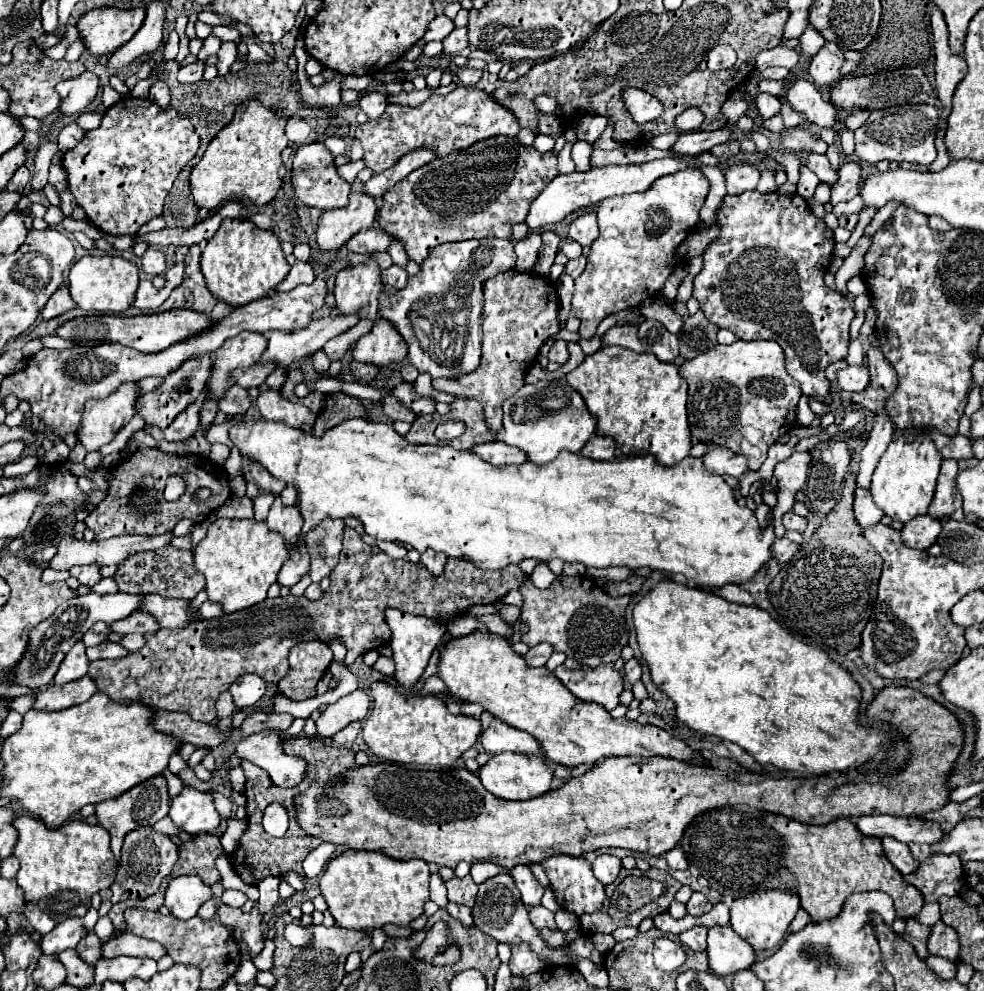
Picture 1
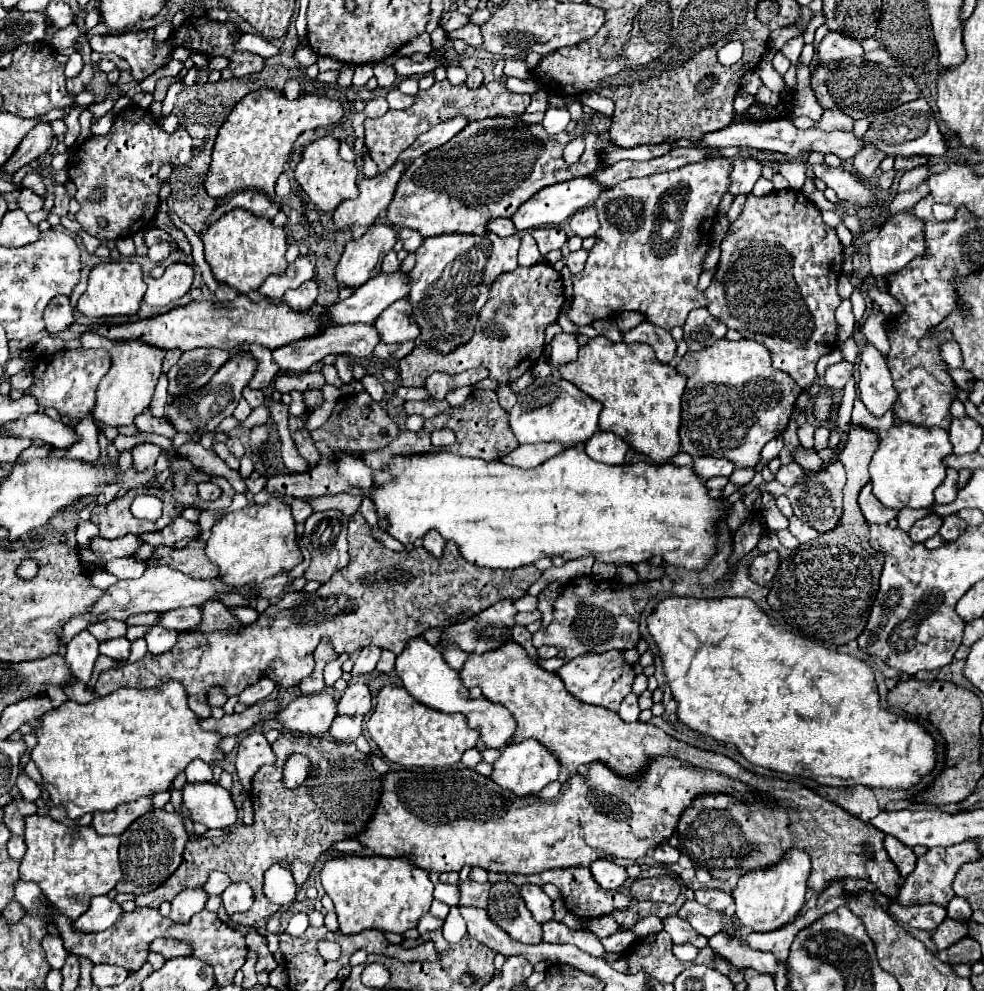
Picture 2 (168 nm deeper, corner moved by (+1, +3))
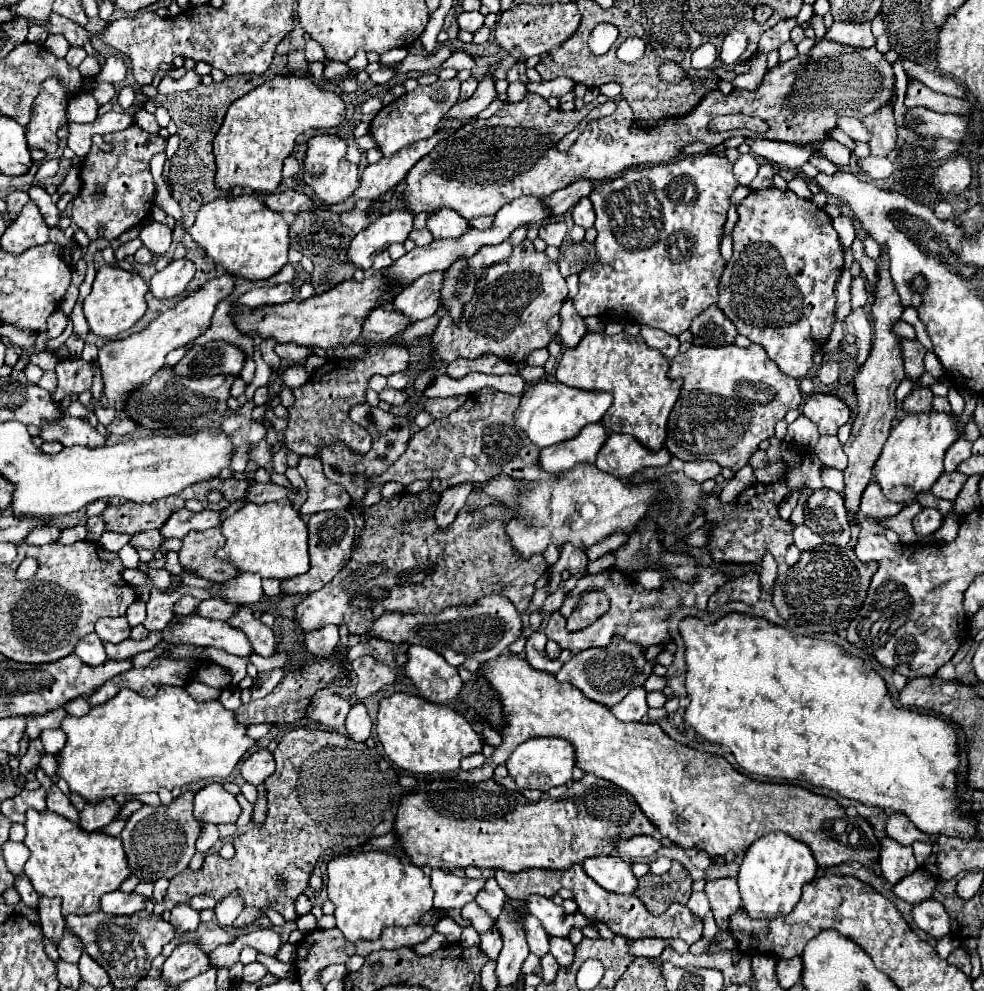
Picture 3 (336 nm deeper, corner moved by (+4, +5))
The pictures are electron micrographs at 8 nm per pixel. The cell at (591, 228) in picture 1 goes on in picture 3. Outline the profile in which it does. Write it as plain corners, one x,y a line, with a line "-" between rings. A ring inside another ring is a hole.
582,198
574,210
572,210
572,218
578,226
582,228
592,228
594,226
594,208
592,208
592,202
590,198

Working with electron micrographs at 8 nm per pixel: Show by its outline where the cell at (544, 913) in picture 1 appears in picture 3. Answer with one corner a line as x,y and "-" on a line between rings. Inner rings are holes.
550,938
550,954
556,958
560,968
568,968
574,960
574,946
568,938

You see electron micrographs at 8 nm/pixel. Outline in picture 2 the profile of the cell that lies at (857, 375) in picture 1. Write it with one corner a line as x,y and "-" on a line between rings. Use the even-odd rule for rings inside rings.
839,362
839,364
833,364
827,368
825,372
825,384
833,390
843,390
843,386
847,384
849,378
853,378
853,372
855,372
855,366
851,362

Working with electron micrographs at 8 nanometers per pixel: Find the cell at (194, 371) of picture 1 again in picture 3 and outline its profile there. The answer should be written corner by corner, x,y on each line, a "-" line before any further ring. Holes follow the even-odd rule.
212,340
204,346
194,346
176,366
174,372
180,376
202,378
216,374
240,376
246,362
246,354
224,340

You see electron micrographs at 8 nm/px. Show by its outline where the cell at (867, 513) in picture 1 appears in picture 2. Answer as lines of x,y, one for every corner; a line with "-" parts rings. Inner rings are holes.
867,482
859,494
859,506
867,520
867,524
887,524
891,518
897,516
897,510
891,510
883,506
873,494
871,494
871,482

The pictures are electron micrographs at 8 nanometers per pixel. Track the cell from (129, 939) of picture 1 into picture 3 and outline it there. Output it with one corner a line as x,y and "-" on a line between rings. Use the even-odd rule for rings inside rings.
200,922
198,930
196,932
190,932
184,936
184,942
186,940
194,940
198,938
198,944
202,946
204,952
212,952
216,950
220,944
232,944
232,940
236,940
234,934
226,932
222,926
218,926
216,922

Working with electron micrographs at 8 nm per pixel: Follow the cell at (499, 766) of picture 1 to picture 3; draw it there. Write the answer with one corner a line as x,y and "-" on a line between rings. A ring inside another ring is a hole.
530,738
512,752
506,766
520,788
536,788
546,792
554,786
568,784
572,780
572,770
576,766
576,750
564,738

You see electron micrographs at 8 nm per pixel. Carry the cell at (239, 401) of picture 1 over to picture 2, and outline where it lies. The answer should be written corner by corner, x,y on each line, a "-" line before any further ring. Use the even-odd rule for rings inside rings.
249,386
243,388
243,398
249,402
251,408
257,408
257,406
265,404
265,400
267,400
265,394
263,394
263,390
251,390

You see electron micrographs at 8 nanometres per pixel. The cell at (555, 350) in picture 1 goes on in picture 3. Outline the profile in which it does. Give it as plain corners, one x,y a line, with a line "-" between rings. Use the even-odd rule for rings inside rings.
570,298
564,302
564,306
560,310
560,320
562,320
562,324
560,324
558,334
562,336
562,344
566,348
576,348
578,342
582,340
582,336
588,332
588,328
586,328
584,318
576,316
576,310
572,308

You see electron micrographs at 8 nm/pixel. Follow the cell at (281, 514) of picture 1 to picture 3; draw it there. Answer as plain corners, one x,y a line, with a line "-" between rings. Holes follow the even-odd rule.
302,456
296,468
308,489
308,498
300,508
304,516
310,516
322,510
342,510
352,504
350,494
340,484
332,484
324,476
320,458

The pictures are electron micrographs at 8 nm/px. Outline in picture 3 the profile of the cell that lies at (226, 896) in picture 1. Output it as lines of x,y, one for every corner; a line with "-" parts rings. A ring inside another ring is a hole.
240,894
238,896
226,896
222,902
218,902
216,904
216,908
214,908
214,912
216,912
216,922
220,924
220,926
232,926
234,924
234,920
238,918
238,914
242,912
242,908
244,908
244,902
242,902
242,898
240,898

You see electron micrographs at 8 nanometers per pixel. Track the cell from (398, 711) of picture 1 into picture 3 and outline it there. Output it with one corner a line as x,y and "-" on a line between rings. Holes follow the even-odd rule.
396,692
380,702
376,732
388,758
402,770
414,774
446,774
460,768
460,760
482,752
482,738
474,732
464,714
450,706
432,704
420,696

